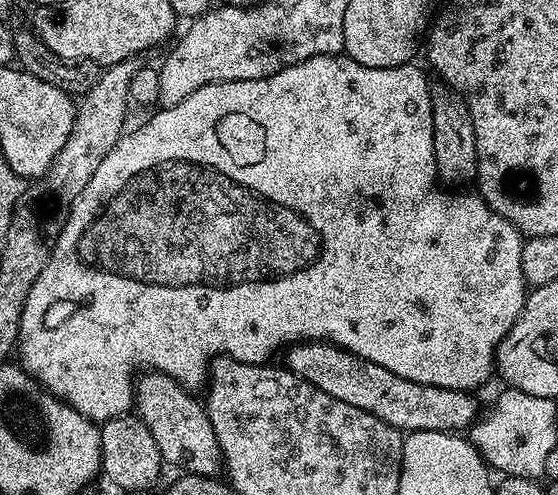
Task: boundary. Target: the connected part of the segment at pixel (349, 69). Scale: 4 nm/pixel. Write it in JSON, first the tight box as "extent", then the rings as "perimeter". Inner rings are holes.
{"extent":[17,53,529,425],"perimeter":[[[346,53],[337,55],[318,55],[309,57],[292,67],[283,67],[277,73],[260,79],[249,81],[225,81],[224,83],[210,83],[197,93],[189,93],[185,101],[181,101],[175,107],[163,107],[152,117],[148,123],[140,125],[136,131],[128,130],[109,149],[105,161],[97,165],[97,173],[93,173],[89,185],[81,189],[81,193],[73,201],[71,212],[67,214],[65,225],[59,230],[59,236],[51,249],[51,256],[41,269],[41,277],[33,281],[33,289],[29,289],[29,297],[25,297],[25,309],[21,313],[21,325],[19,326],[19,342],[17,344],[18,362],[24,371],[39,384],[44,391],[62,399],[77,413],[81,413],[86,419],[96,425],[102,425],[108,419],[115,419],[118,415],[128,414],[135,402],[135,380],[137,373],[144,369],[149,371],[163,371],[169,377],[173,377],[182,387],[188,389],[202,388],[209,378],[209,368],[214,359],[220,355],[227,355],[242,363],[266,364],[270,355],[275,355],[284,350],[288,345],[302,343],[304,341],[322,341],[332,343],[334,347],[340,347],[346,351],[352,351],[357,357],[365,361],[373,361],[373,365],[381,365],[389,369],[389,373],[397,373],[397,377],[405,377],[409,381],[417,381],[425,385],[437,385],[441,389],[453,389],[454,391],[474,392],[474,387],[479,387],[495,371],[495,351],[500,341],[513,329],[517,317],[521,313],[523,303],[527,300],[529,290],[525,277],[521,273],[521,249],[525,239],[508,219],[501,217],[494,209],[485,203],[478,193],[471,195],[450,195],[437,182],[435,173],[435,158],[433,157],[433,113],[431,112],[431,83],[427,79],[428,72],[416,65],[404,65],[401,67],[366,67],[357,60],[351,59]]]}

